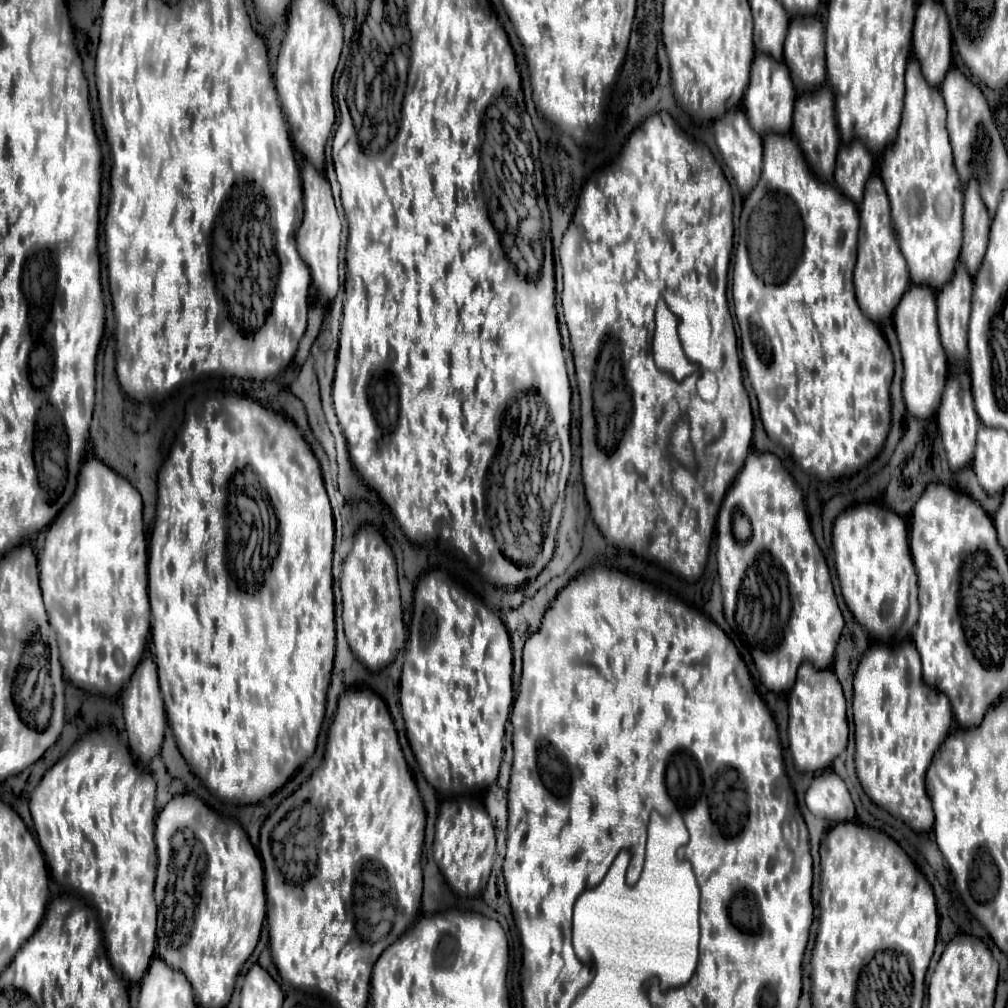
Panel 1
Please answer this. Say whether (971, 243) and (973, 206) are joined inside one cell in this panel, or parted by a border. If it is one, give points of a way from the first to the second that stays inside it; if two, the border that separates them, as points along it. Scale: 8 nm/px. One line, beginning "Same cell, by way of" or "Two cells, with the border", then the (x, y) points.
Same cell, by way of (973, 225)

